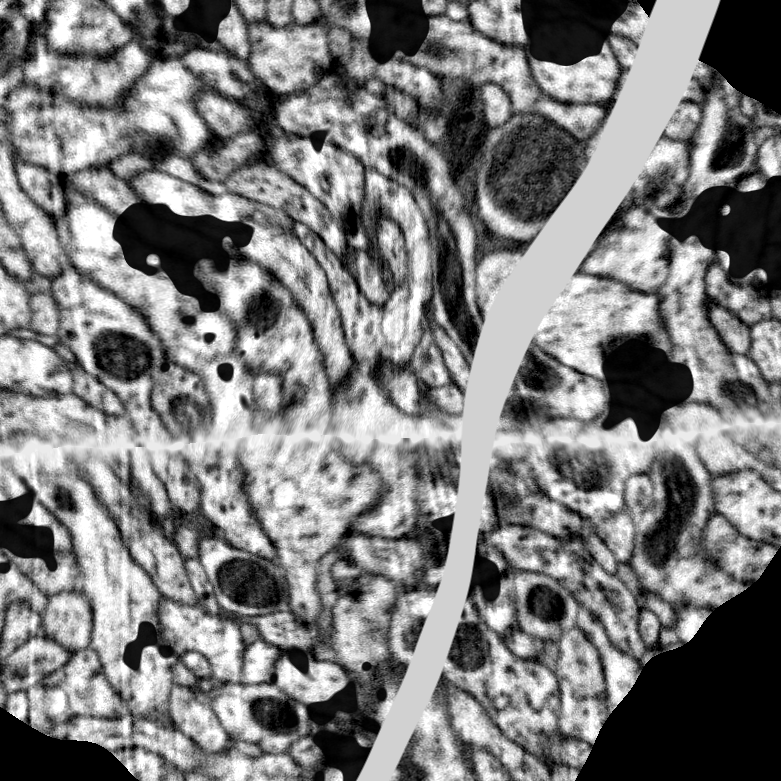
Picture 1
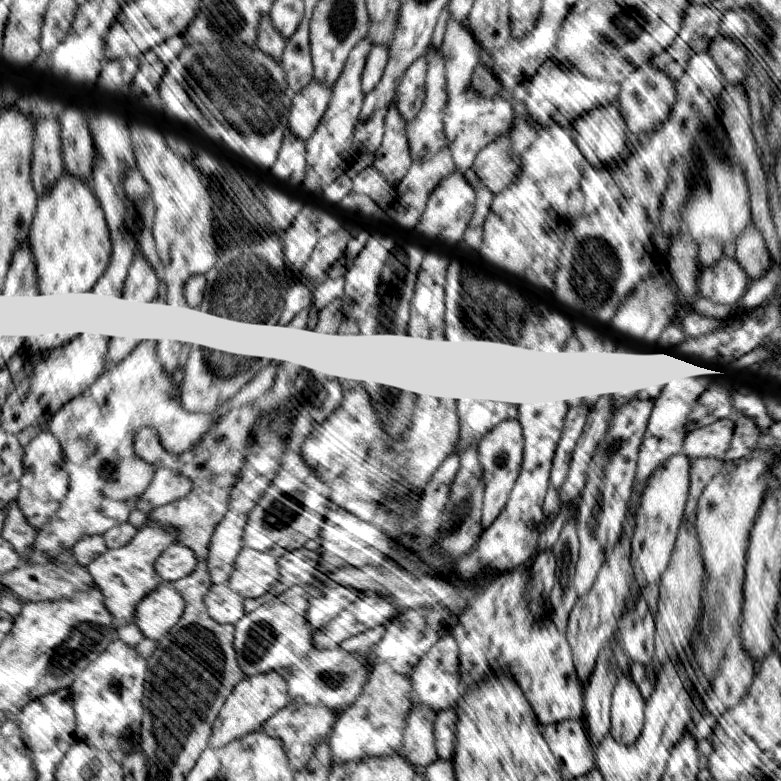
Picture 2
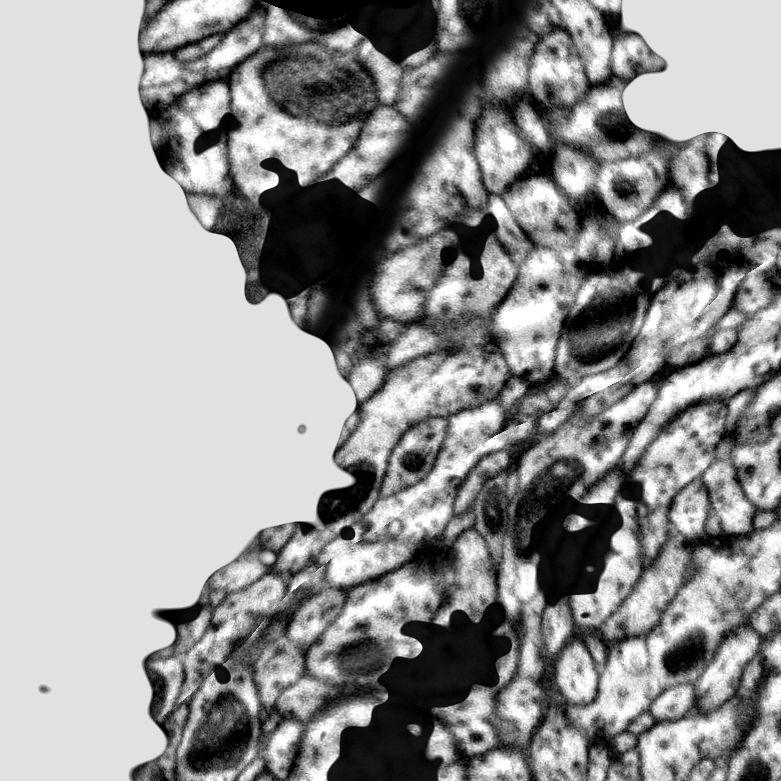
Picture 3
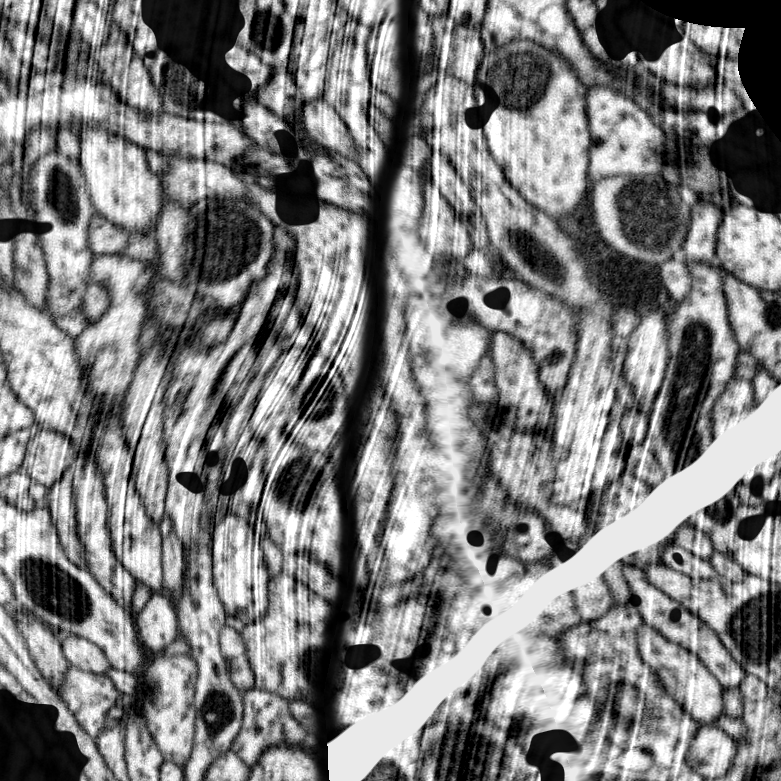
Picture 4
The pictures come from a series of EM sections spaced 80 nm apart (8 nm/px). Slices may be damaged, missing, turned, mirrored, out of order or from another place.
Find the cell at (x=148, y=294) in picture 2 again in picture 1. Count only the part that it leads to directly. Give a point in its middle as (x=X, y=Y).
(x=581, y=121)

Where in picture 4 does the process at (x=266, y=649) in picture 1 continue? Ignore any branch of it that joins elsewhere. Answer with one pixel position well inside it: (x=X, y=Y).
(x=102, y=238)

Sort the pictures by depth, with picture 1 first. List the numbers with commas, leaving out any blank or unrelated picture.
1, 4, 3, 2

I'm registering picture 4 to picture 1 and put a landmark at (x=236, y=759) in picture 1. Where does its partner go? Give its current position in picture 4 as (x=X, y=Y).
(x=8, y=205)

